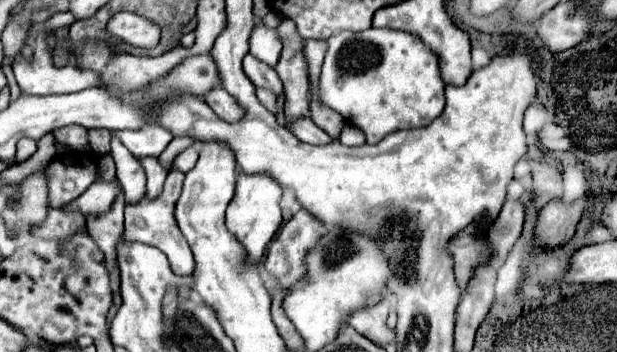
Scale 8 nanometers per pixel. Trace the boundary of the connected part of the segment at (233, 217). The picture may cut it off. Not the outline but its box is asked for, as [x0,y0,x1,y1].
[226,172,282,264]

